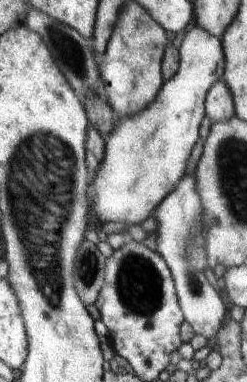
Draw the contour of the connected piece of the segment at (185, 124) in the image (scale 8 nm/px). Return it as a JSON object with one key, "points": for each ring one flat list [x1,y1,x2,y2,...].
{"points":[[195,25,192,29,188,29,178,49,181,54,181,67,177,75,165,81,158,93,158,99,149,107,135,113,134,116,117,119,113,131,105,139,105,157,101,159,101,165,97,165,99,171,91,179,93,194,91,211,93,215,97,215,95,227,107,222,123,222,129,226,141,224,152,215,167,195,173,193,185,175,189,155,199,139,199,125,206,115,205,95,209,95,207,91,210,91,213,85,223,77,226,60,225,50,222,47,222,38,207,33,203,27]]}

